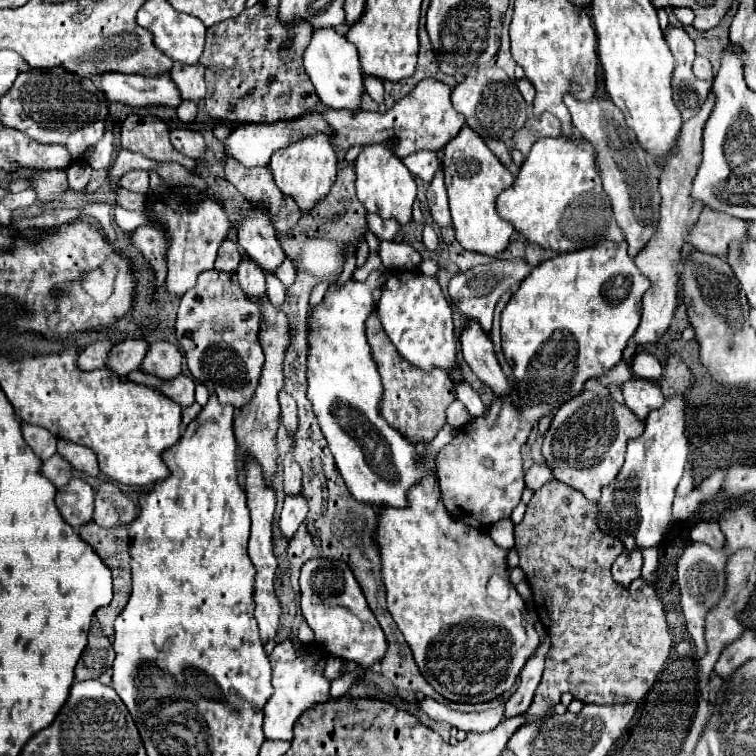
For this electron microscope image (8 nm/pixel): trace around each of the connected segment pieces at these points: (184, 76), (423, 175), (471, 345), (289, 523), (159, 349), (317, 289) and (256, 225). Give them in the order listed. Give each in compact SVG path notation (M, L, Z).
M173 63L173 69L169 71L171 79L177 83L181 97L199 101L205 97L205 67L195 63L195 65L185 65L185 63Z
M427 151L413 153L413 155L405 157L403 163L407 165L407 169L415 177L419 177L423 181L431 181L435 177L437 169L439 169L439 157L437 157L437 153L427 153Z
M465 321L461 333L461 351L471 371L485 385L489 385L495 395L515 395L511 383L497 363L491 337L477 325L477 321Z
M297 493L297 495L287 495L285 497L285 503L283 503L283 509L281 509L281 517L279 517L279 525L281 525L281 531L287 539L291 539L297 531L297 527L301 525L301 521L305 519L307 515L307 499Z
M157 341L157 343L151 343L151 349L143 359L143 369L151 375L171 379L181 373L181 361L183 361L183 355L177 345L169 341Z
M321 282L314 287L309 299L310 308L321 303L328 287L329 284L327 282Z
M259 209L239 227L239 245L269 273L275 273L275 269L285 261L285 253L277 241L271 221Z

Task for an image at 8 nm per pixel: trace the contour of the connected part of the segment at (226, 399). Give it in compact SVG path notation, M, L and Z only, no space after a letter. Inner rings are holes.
M211 269L199 275L195 289L181 297L177 313L177 339L185 351L191 375L215 391L219 403L243 407L253 399L265 353L259 343L263 303L247 297L239 287L237 273Z

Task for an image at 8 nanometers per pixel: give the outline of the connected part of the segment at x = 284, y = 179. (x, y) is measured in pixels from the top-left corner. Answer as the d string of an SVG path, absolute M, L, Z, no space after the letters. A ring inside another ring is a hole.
M315 133L307 135L295 143L291 143L287 149L279 149L273 153L269 163L277 187L283 191L283 195L289 195L297 201L297 205L303 211L313 209L333 187L337 177L337 153L333 145L331 133Z

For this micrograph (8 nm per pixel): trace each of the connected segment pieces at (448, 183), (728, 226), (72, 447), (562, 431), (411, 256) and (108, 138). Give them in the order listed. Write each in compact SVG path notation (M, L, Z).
M463 125L459 135L445 145L441 167L445 173L445 187L449 193L449 209L457 241L467 251L495 257L509 245L509 239L515 233L511 223L503 221L495 211L497 195L509 185L513 185L515 175L489 151L483 139L467 125Z
M703 209L699 221L695 223L695 229L691 231L691 237L687 237L687 243L691 243L697 251L715 257L727 257L731 241L745 239L749 225L751 221Z
M58 439L57 453L84 474L96 477L99 474L99 466L95 453L82 445L71 441Z
M583 391L557 411L545 433L541 453L555 479L579 489L591 501L599 501L601 487L609 485L623 465L627 441L639 437L643 429L643 423L631 413L631 409L619 405L613 397Z
M379 239L379 255L381 255L381 261L387 269L419 271L421 255L407 243Z
M111 129L106 130L103 141L99 141L99 145L94 145L85 153L85 161L93 169L108 168L113 153L113 135Z

